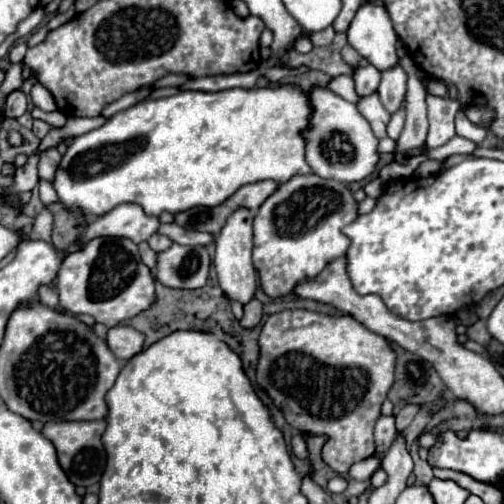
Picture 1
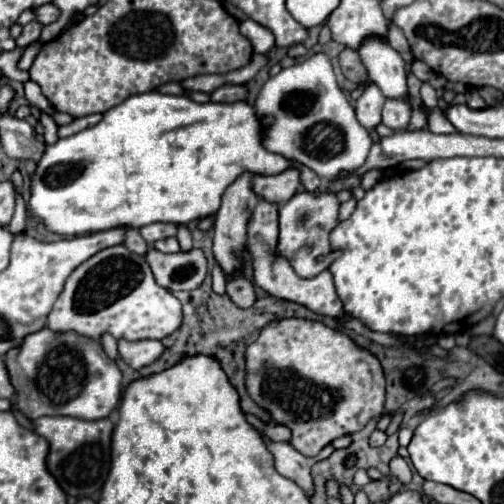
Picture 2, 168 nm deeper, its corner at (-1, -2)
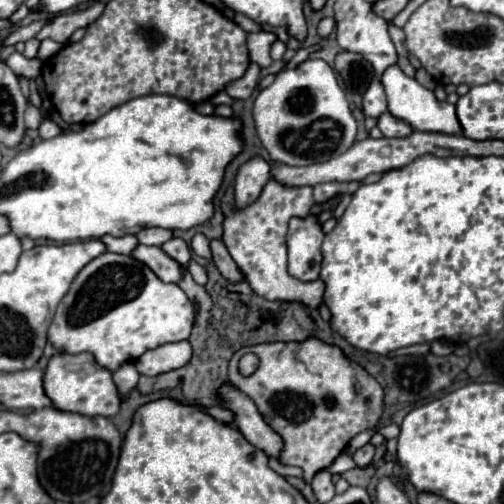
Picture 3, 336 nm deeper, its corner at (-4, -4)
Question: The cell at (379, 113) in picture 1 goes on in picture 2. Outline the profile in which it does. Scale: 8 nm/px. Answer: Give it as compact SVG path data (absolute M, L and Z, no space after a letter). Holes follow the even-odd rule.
M373 82L363 88L363 92L355 104L357 120L363 128L373 130L377 124L381 124L381 108L383 108L385 100L387 98L381 94L381 90Z

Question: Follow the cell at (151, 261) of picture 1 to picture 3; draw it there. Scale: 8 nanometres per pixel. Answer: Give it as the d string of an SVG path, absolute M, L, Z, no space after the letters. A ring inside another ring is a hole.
M126 234L126 236L102 236L100 238L106 246L108 246L108 252L116 252L116 254L132 254L132 250L138 246L138 238L132 236L132 234Z

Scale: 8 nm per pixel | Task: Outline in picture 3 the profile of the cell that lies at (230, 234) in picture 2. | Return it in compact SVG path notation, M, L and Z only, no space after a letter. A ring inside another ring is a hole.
M262 158L248 160L236 174L234 180L234 204L236 208L246 208L260 196L262 188L270 180L270 164Z

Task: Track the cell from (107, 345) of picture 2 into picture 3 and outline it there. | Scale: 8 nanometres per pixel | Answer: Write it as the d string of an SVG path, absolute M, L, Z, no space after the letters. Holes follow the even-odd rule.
M124 362L124 364L114 372L114 382L116 382L116 386L118 386L120 396L126 394L126 392L130 392L130 390L138 384L138 376L140 376L140 374L136 372L136 368L134 368L132 362Z

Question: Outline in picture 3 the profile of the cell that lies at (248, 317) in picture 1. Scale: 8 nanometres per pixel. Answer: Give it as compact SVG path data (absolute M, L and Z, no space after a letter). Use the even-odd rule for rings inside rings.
M212 240L210 242L212 246L212 260L216 264L216 268L220 270L220 274L230 282L230 284L240 284L244 278L242 278L242 272L240 268L236 266L236 262L232 260L230 252L226 250L226 246L220 242L220 240Z

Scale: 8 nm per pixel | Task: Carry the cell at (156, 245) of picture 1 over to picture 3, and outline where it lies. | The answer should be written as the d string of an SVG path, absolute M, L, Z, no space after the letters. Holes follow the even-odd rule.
M172 238L172 240L164 242L164 244L162 244L162 250L164 250L170 258L174 258L178 264L182 264L182 266L186 268L186 264L188 264L188 260L190 260L190 248L188 248L188 244L186 244L182 238Z

